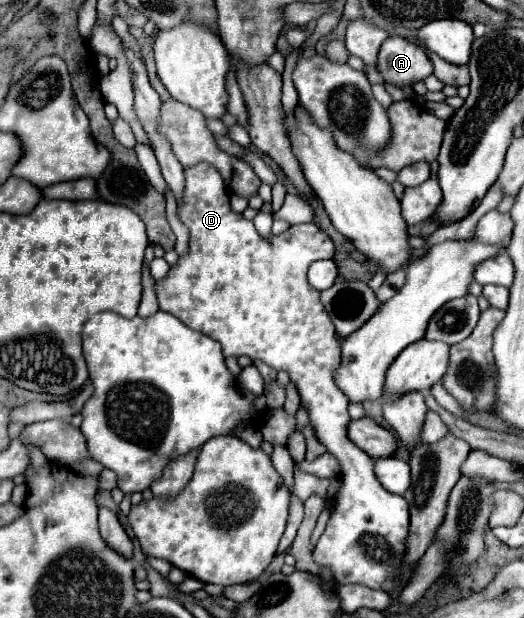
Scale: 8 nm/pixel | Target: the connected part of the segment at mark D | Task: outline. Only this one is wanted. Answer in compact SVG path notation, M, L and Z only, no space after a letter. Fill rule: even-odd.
M196 164L192 168L186 168L184 172L184 206L178 208L178 216L190 230L190 252L188 256L180 258L174 268L170 268L164 280L156 282L160 310L178 316L178 320L182 320L192 330L198 330L220 342L222 354L226 358L238 358L246 354L252 360L264 360L268 366L276 370L286 370L290 374L290 380L296 384L302 396L302 404L310 410L310 420L314 424L318 440L342 464L342 486L334 496L334 508L326 530L320 536L318 546L314 548L314 560L320 566L328 566L338 584L364 584L368 588L384 592L406 586L412 578L414 566L406 566L400 576L398 570L402 570L404 536L408 536L408 504L402 496L388 494L382 488L382 484L374 476L374 460L348 438L348 398L344 396L344 392L340 392L334 378L340 366L340 340L320 302L320 294L310 288L306 280L306 270L314 260L334 258L334 242L312 222L290 226L280 236L264 240L258 236L250 220L244 220L242 214L232 212L224 180L216 168L212 168L210 164Z

